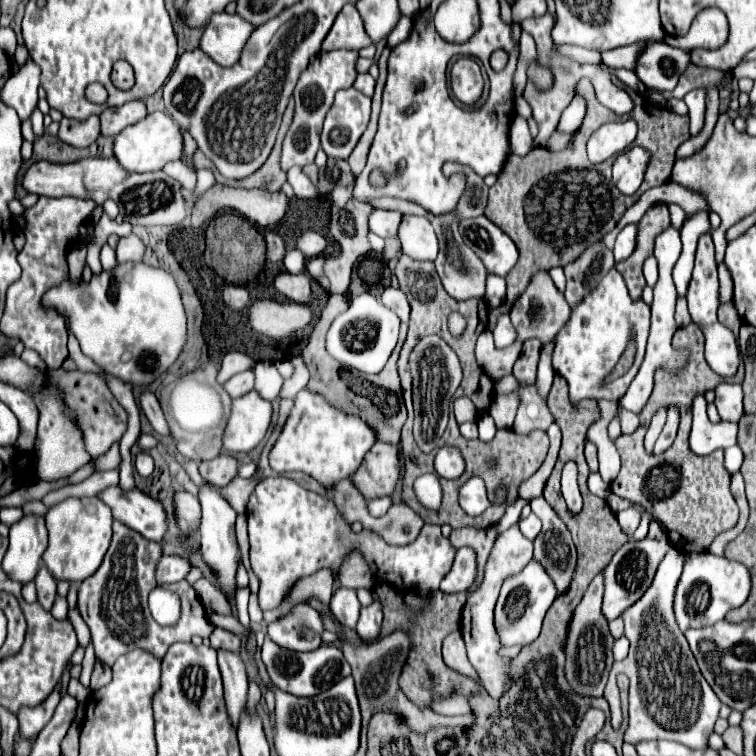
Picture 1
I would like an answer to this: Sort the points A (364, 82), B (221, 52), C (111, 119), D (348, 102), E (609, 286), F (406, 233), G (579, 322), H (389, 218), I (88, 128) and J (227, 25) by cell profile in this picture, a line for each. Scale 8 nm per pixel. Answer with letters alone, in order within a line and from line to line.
A
B J
C
D
E G
F
H
I

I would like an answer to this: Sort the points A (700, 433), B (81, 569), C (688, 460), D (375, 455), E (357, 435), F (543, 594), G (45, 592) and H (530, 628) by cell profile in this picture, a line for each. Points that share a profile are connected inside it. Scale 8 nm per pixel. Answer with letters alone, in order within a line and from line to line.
A
B
C
D
E
F H
G

